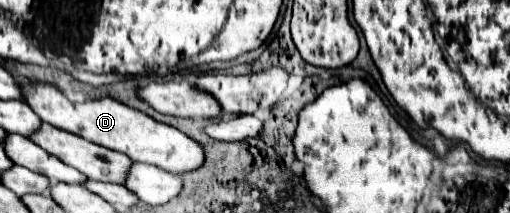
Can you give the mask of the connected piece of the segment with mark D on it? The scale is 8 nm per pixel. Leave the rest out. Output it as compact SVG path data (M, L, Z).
M30 81L30 83L18 83L22 91L26 91L26 103L30 109L46 123L82 135L84 139L90 139L92 143L102 143L104 147L110 147L112 151L122 151L124 155L130 155L130 159L138 163L148 163L162 167L170 173L184 173L194 171L204 163L202 147L180 133L174 127L168 127L164 123L154 121L146 113L140 113L136 109L130 109L110 97L86 101L86 103L72 103L56 85L44 83L44 81Z

